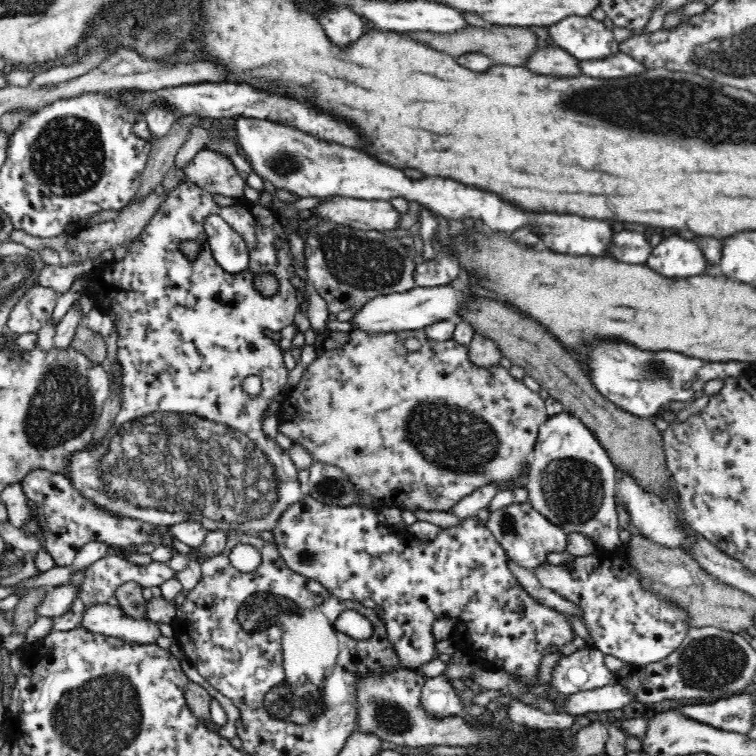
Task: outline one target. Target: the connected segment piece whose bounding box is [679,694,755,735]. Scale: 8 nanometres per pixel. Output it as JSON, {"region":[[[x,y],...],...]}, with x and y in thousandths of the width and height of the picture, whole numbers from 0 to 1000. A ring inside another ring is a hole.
{"region":[[[987,918],[898,937],[926,955],[934,955],[944,963],[981,972],[995,964],[992,955],[997,952],[999,940],[999,934],[993,931],[993,926],[988,923]]]}

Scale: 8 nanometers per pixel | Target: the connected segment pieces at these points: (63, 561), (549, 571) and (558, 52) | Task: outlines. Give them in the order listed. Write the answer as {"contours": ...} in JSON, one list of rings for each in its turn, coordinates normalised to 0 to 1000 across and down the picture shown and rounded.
{"contours":[[[[41,620],[36,630],[26,635],[26,640],[36,661],[53,667],[54,676],[69,688],[70,704],[58,714],[56,724],[69,735],[73,749],[91,750],[107,722],[119,716],[139,717],[156,725],[159,730],[177,728],[193,720],[202,720],[206,724],[220,720],[220,706],[209,696],[169,684],[152,684],[143,676],[132,676],[119,663],[108,659],[108,655],[103,655],[82,626]]],[[[792,722],[775,735],[759,735],[757,741],[738,747],[724,743],[701,754],[718,776],[728,778],[754,794],[770,810],[769,821],[778,832],[784,853],[791,856],[794,862],[810,865],[827,876],[849,880],[878,873],[902,852],[917,828],[917,820],[921,819],[910,800],[901,799],[901,795],[892,788],[885,788],[885,784],[864,778],[857,767],[853,767],[848,753],[844,753],[843,747],[832,741],[828,728],[823,722],[812,726]]],[[[725,61],[712,67],[705,78],[700,79],[697,89],[728,99],[763,102],[771,98],[769,82],[770,79],[765,79],[741,61]]]]}

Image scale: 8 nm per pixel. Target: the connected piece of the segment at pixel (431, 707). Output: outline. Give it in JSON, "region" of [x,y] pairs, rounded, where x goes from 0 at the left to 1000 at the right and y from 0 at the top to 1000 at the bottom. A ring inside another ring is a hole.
{"region":[[[582,893],[563,898],[557,911],[554,933],[563,950],[573,955],[614,950],[612,935],[607,930],[603,913],[594,905],[594,898]]]}

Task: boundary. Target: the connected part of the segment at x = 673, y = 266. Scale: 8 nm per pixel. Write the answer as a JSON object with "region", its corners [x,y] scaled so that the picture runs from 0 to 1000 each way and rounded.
{"region":[[[885,306],[876,315],[864,328],[856,349],[878,365],[921,365],[939,357],[923,315],[896,306]]]}

